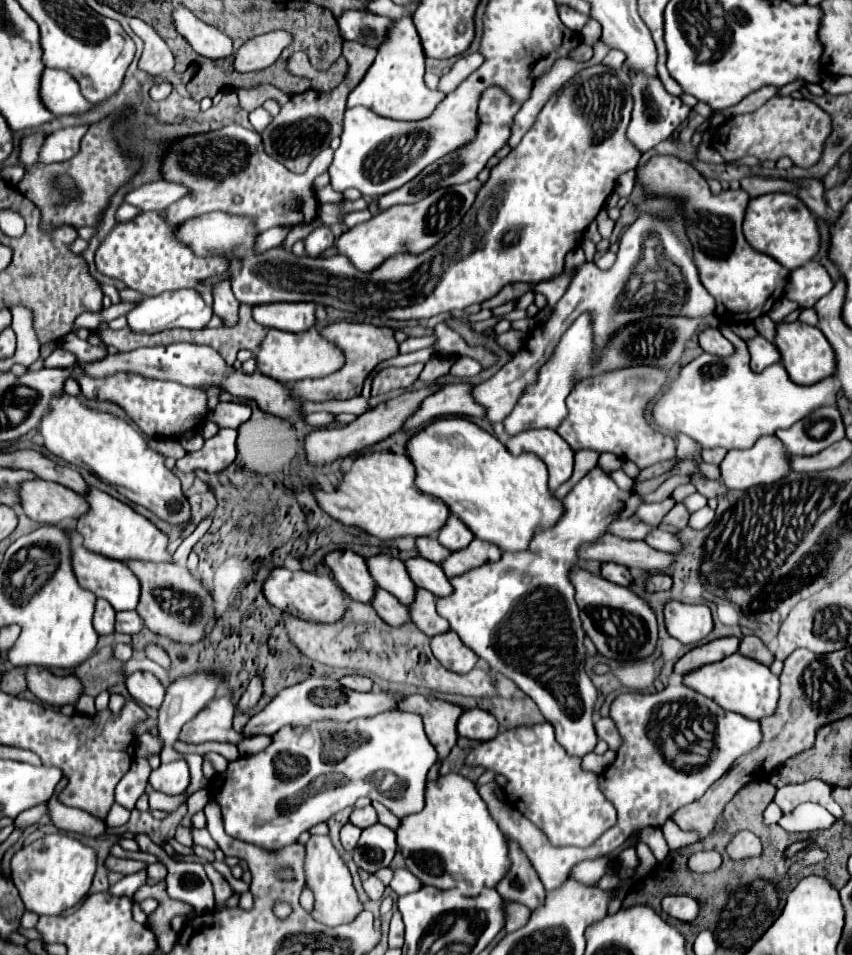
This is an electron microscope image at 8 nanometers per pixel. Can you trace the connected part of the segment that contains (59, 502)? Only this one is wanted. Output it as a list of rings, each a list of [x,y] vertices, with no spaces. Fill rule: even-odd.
[[[30,481],[20,489],[24,493],[24,513],[38,523],[74,523],[88,513],[88,501],[84,495],[74,493],[64,485],[52,481]]]

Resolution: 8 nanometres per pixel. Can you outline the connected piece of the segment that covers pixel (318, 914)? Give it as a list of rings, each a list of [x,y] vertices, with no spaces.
[[[312,835],[310,837],[310,841],[306,843],[304,869],[306,869],[306,885],[308,885],[308,889],[312,889],[314,899],[316,899],[314,911],[312,911],[312,917],[316,917],[316,921],[320,921],[324,925],[340,925],[340,923],[352,921],[362,911],[362,903],[358,901],[350,871],[348,871],[346,863],[342,861],[342,857],[338,855],[338,851],[334,849],[330,835]]]

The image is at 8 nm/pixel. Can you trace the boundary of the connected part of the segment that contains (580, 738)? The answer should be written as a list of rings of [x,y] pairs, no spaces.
[[[594,467],[594,469],[592,469],[586,477],[582,477],[582,479],[572,487],[572,491],[564,497],[564,509],[566,509],[566,511],[564,511],[564,517],[558,521],[556,529],[546,529],[544,533],[536,533],[536,537],[532,539],[532,547],[534,547],[532,553],[502,553],[502,559],[496,561],[496,565],[482,565],[480,569],[474,569],[472,573],[464,573],[464,577],[452,579],[452,587],[456,587],[456,593],[452,593],[452,597],[442,597],[442,599],[438,599],[438,613],[450,621],[450,629],[458,633],[458,637],[464,641],[464,645],[468,645],[480,659],[484,659],[490,669],[494,669],[494,671],[502,673],[504,677],[512,679],[528,697],[532,697],[534,703],[538,705],[538,709],[542,711],[542,715],[546,717],[546,721],[552,723],[552,727],[554,727],[554,731],[556,731],[556,741],[558,741],[568,753],[578,755],[578,757],[584,757],[586,753],[594,751],[594,747],[596,747],[596,731],[594,731],[594,719],[592,719],[592,715],[594,715],[594,705],[596,705],[598,695],[596,695],[596,687],[592,685],[590,677],[588,677],[586,671],[584,671],[584,661],[586,661],[584,631],[582,631],[580,617],[578,617],[578,605],[576,605],[576,601],[574,601],[574,587],[572,587],[572,581],[570,581],[570,573],[572,573],[572,569],[576,567],[578,549],[580,549],[582,545],[592,543],[592,541],[600,539],[602,535],[606,535],[610,523],[618,517],[618,513],[622,513],[622,511],[626,509],[626,499],[630,499],[630,497],[638,497],[638,501],[642,501],[638,493],[634,493],[632,489],[628,489],[628,491],[620,489],[608,473],[604,473],[600,467]]]

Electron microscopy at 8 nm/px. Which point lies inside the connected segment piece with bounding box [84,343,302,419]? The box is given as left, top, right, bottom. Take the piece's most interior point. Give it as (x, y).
(192, 365)

